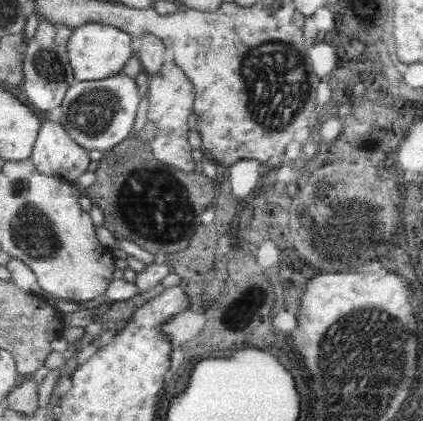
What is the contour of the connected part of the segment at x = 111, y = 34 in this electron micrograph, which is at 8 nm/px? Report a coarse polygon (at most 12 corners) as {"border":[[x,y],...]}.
{"border":[[74,28],[66,47],[76,81],[121,74],[135,54],[124,30]]}

